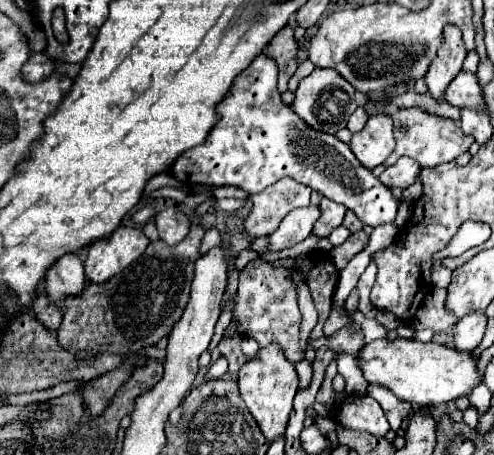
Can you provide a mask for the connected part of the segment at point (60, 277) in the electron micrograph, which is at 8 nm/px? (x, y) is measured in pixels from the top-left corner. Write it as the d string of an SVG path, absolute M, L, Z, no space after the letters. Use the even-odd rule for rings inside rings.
M77 253L59 257L45 275L45 291L49 299L55 303L59 303L61 295L73 295L73 291L81 291L83 285L85 271Z

